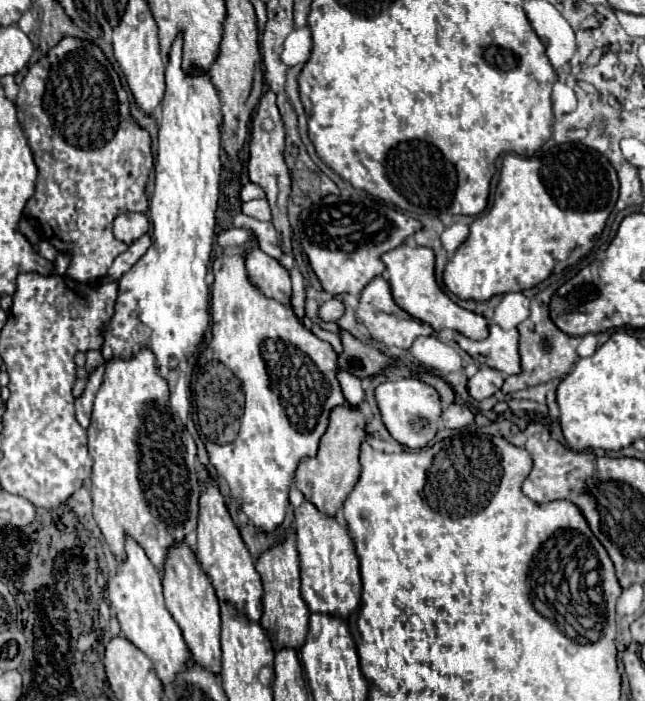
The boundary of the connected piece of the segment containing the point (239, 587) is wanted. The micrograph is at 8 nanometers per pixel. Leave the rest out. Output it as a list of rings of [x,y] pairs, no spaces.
[[[206,473],[204,489],[198,499],[198,545],[196,545],[196,557],[210,577],[216,595],[220,601],[232,603],[242,615],[246,615],[252,621],[258,621],[262,615],[262,581],[258,571],[254,569],[254,559],[248,551],[248,547],[242,541],[242,535],[236,527],[236,523],[230,517],[228,505],[220,493],[220,489],[214,485],[214,479],[210,473]]]

